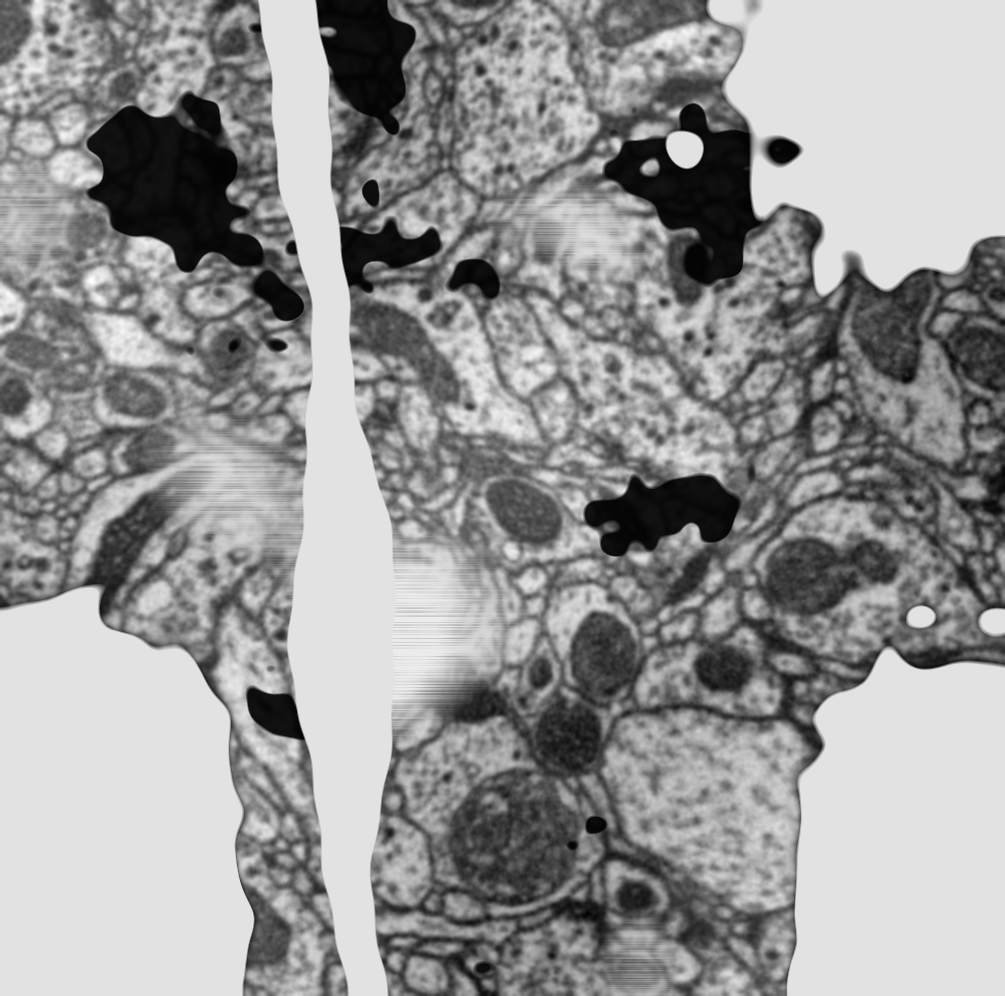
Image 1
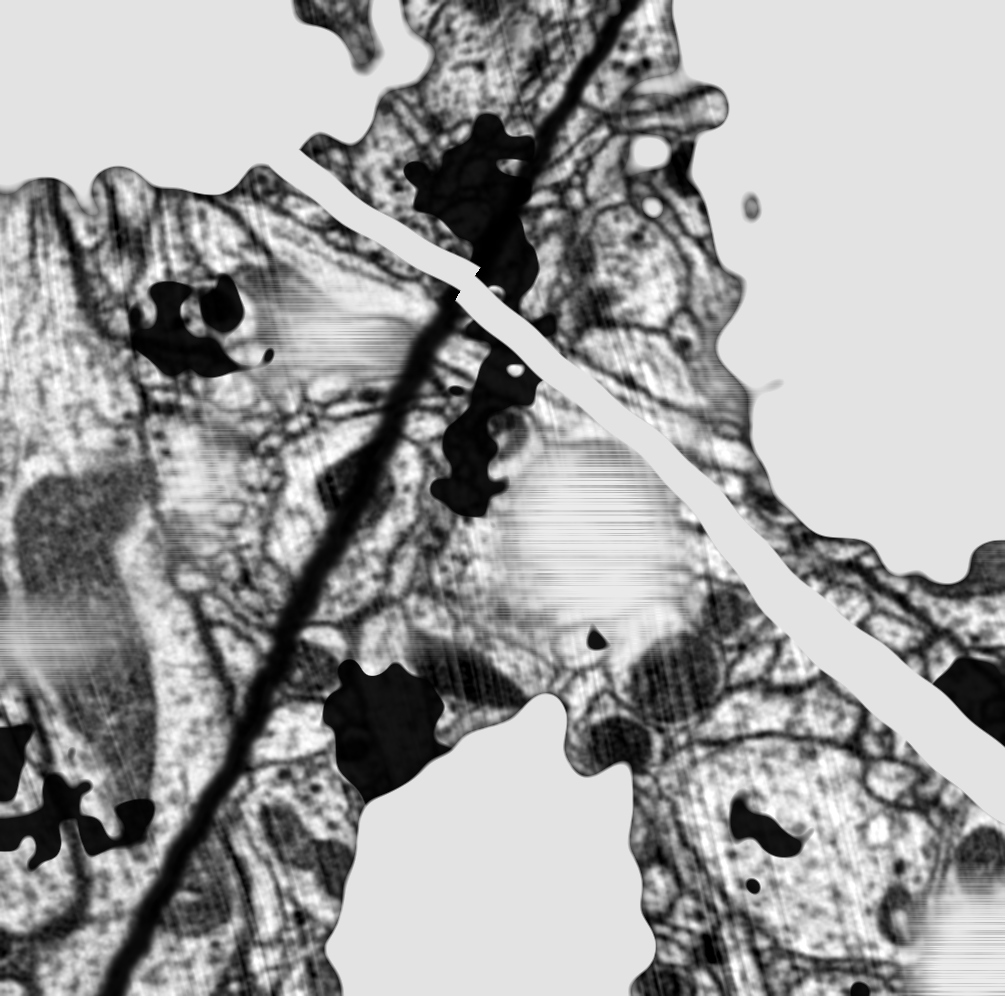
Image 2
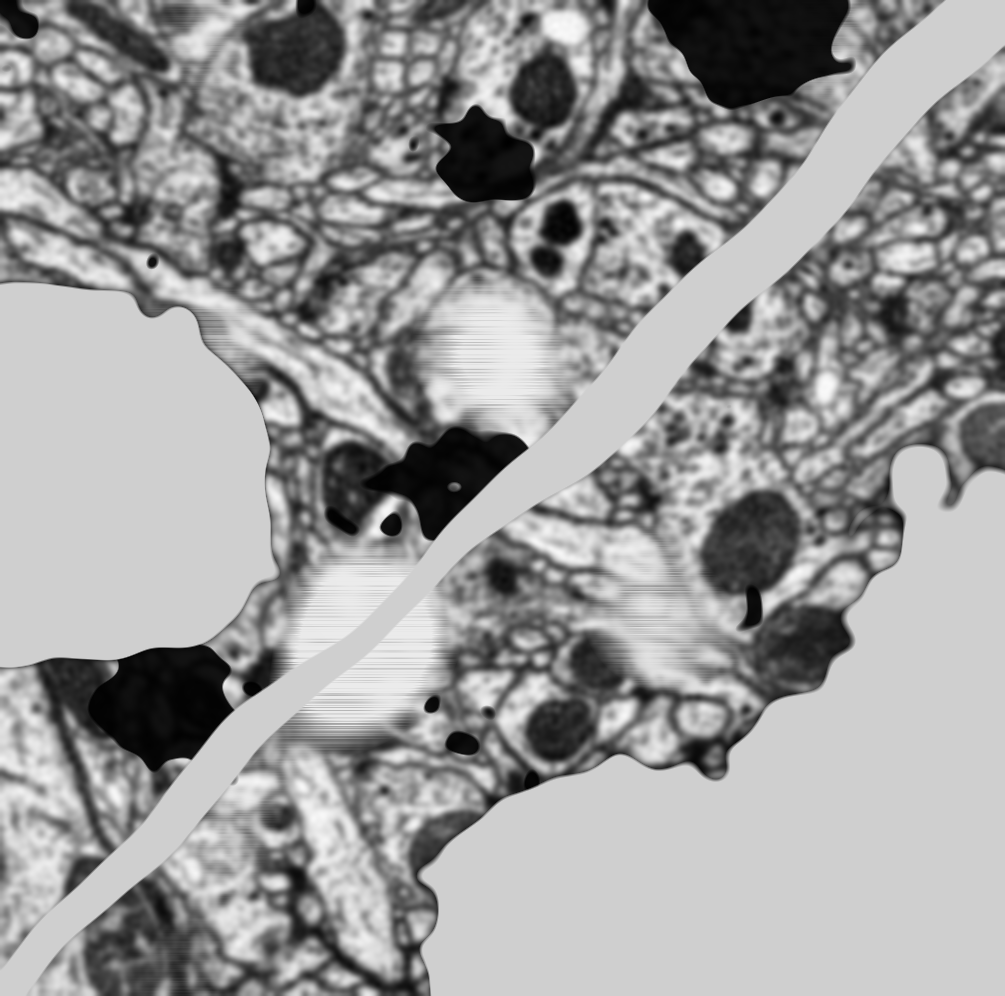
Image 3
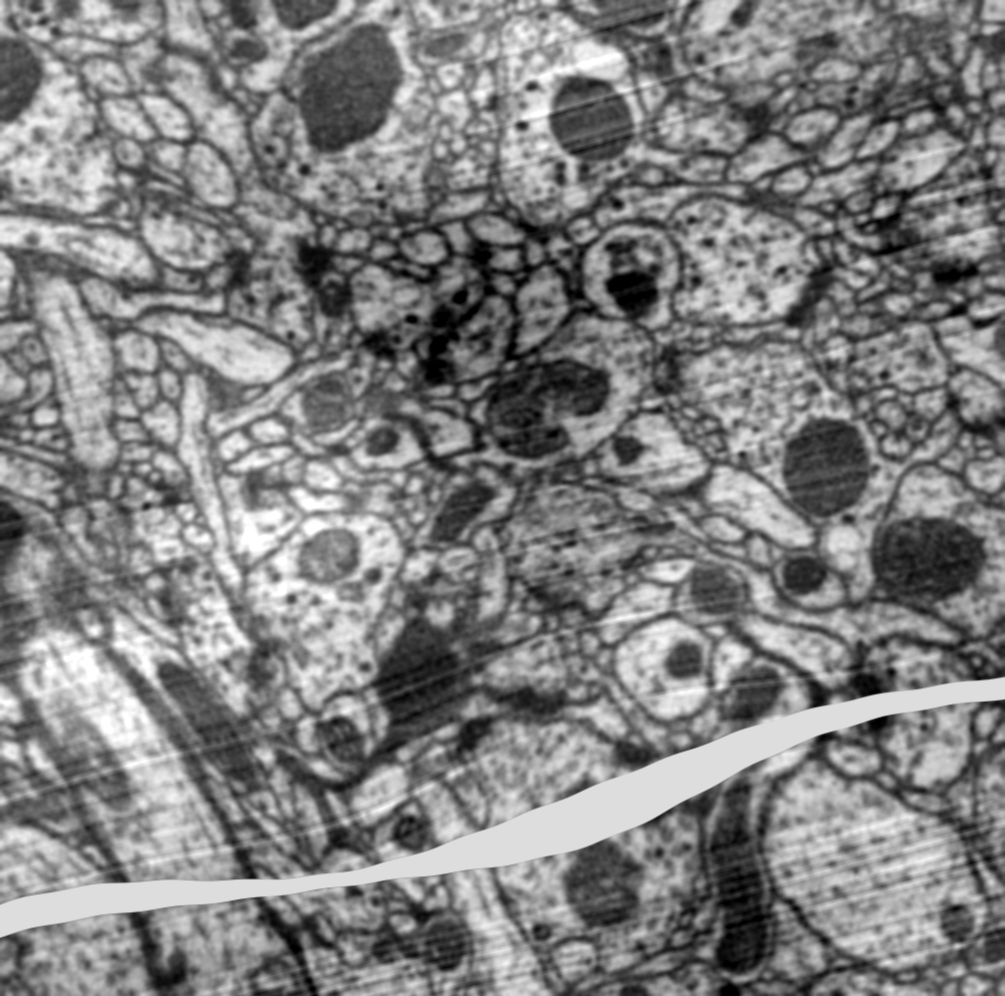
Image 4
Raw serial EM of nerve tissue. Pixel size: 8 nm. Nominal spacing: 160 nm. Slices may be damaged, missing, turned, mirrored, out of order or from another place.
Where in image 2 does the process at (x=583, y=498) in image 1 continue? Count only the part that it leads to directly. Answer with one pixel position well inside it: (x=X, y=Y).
(x=727, y=486)

